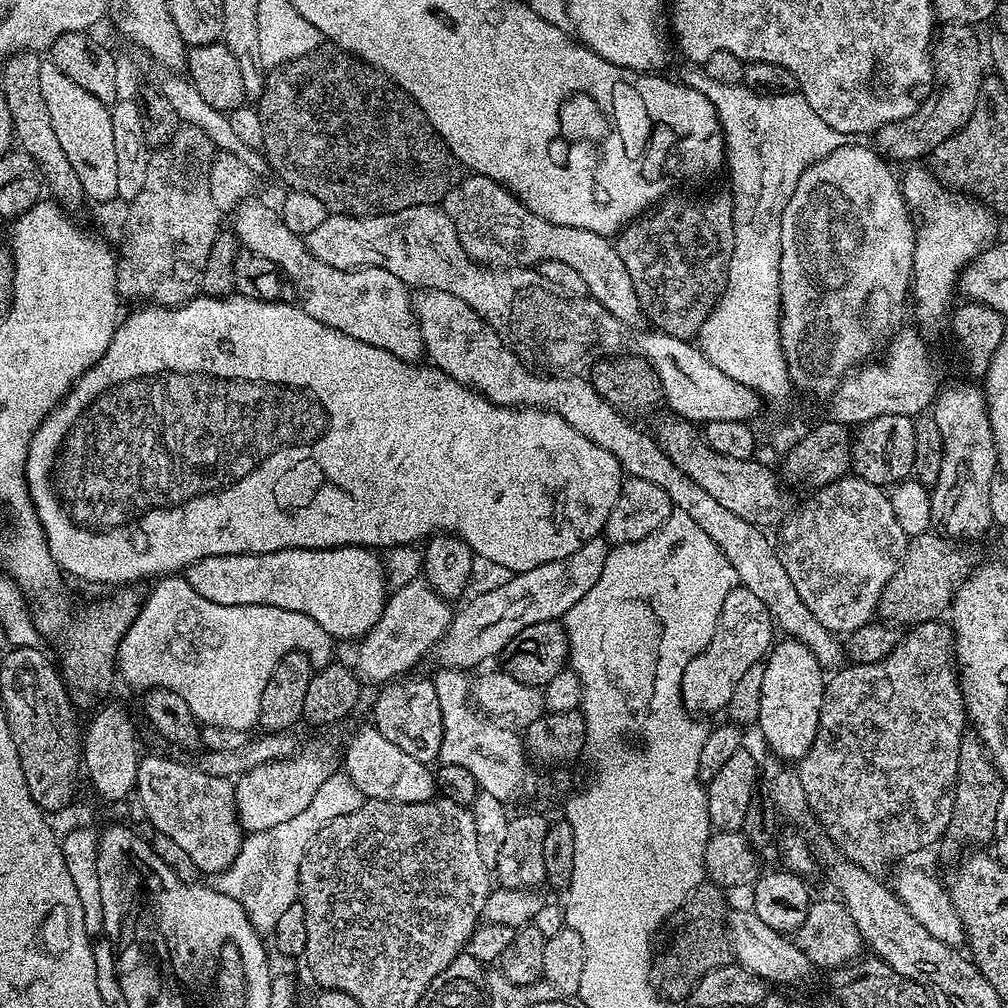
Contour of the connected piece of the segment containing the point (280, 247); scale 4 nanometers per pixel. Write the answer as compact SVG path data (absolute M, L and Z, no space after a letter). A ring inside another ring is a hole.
M249 198L234 209L236 229L234 235L247 251L270 258L274 266L284 273L299 307L310 318L318 318L350 338L358 338L370 346L378 346L400 360L416 362L425 355L422 330L416 312L412 309L409 285L403 284L385 268L335 268L326 266L308 252L305 237L294 234L282 222L275 207L267 208L257 198Z

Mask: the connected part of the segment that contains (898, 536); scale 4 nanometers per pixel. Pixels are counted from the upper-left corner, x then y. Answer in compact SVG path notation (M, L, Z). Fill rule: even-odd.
M843 476L823 488L815 489L811 495L779 529L781 541L778 551L782 566L786 566L786 574L790 574L790 582L794 582L794 590L798 590L798 598L806 602L810 614L814 614L828 632L847 634L858 630L858 626L869 623L877 615L882 590L886 582L894 578L908 549L910 537L903 532L894 516L889 493L874 486L874 482L866 482L861 476Z

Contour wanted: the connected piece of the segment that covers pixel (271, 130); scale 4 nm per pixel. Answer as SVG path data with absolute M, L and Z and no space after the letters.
M321 46L310 54L302 54L302 58L294 58L271 69L264 77L264 89L260 91L260 98L255 101L254 107L262 121L262 155L267 160L269 169L273 173L276 171L281 182L288 184L284 186L291 191L314 194L314 198L318 198L318 202L322 202L322 206L326 206L329 213L337 216L381 216L387 212L406 210L410 206L439 205L440 199L451 188L453 191L462 179L462 165L456 161L446 142L434 130L434 126L430 126L424 111L385 72L379 72L377 68L350 55L343 48Z

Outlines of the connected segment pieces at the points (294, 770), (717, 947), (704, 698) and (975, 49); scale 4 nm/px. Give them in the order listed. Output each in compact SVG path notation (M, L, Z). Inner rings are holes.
M312 742L291 756L270 760L241 773L233 785L236 815L241 827L250 834L261 832L306 810L322 783L334 774L333 758L331 750L324 743Z
M700 884L690 894L688 901L678 906L678 910L674 910L674 914L670 914L670 918L664 922L658 947L654 952L654 983L657 993L663 999L669 1002L687 1001L700 979L710 974L710 970L729 963L724 896L725 889L717 884Z
M743 586L732 588L730 594L726 594L726 602L722 602L714 638L710 638L706 650L695 656L682 674L680 696L685 709L692 714L727 709L730 694L734 694L734 685L742 679L744 671L761 663L773 647L772 632L772 616L761 599Z
M944 22L939 25L932 42L934 80L939 87L928 93L920 109L914 114L910 114L910 118L902 118L898 122L890 122L886 126L876 129L874 133L876 141L874 141L874 144L881 156L892 162L897 162L896 160L908 160L904 162L923 161L920 160L923 156L925 159L937 146L942 142L946 142L946 138L950 138L962 126L966 126L970 114L974 114L974 106L982 99L982 92L980 92L982 40L976 37L976 32L977 29L971 24L950 24Z

